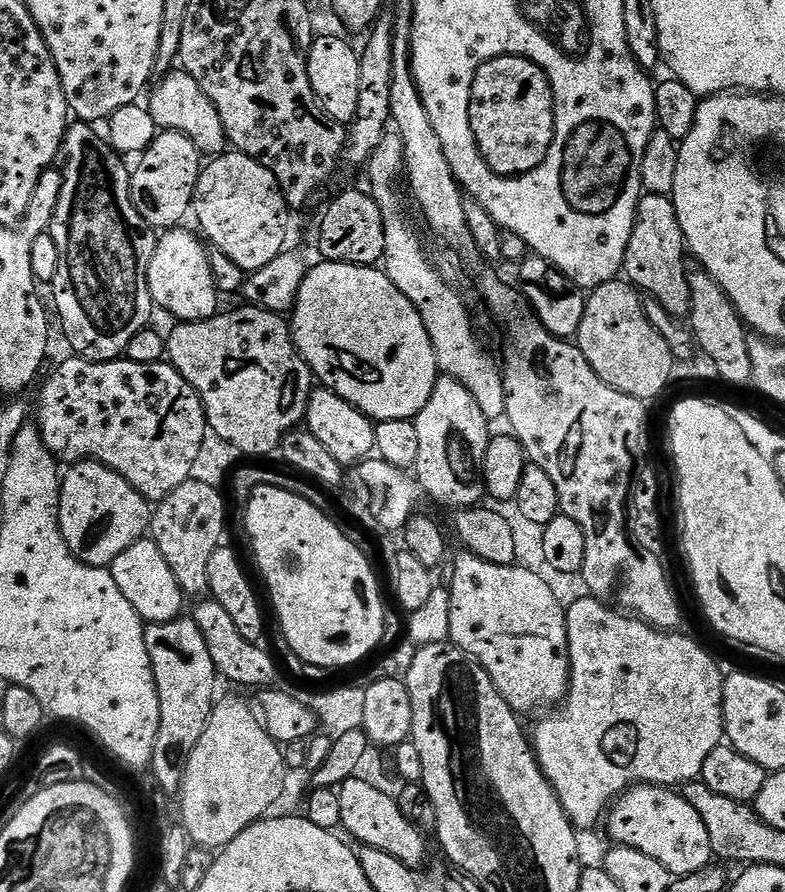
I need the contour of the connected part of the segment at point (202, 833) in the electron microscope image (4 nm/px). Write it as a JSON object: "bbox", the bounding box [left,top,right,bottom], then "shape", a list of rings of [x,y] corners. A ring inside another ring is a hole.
{"bbox":[178,700,284,850],"shape":[[[224,700],[213,707],[206,730],[186,762],[178,793],[178,820],[193,845],[222,850],[242,830],[273,811],[284,792],[284,756],[280,752],[281,745],[265,730],[253,705]]]}

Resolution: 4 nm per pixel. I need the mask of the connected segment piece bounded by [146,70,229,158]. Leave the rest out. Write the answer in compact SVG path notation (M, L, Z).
M173 70L169 74L159 77L156 89L151 89L146 100L146 107L153 116L157 129L166 132L186 134L194 146L198 146L201 154L208 158L215 158L229 147L228 139L222 126L222 118L218 118L218 110L210 98L206 98L206 90L190 78L183 70Z

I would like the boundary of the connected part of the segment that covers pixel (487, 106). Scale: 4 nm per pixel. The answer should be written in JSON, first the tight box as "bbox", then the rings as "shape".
{"bbox":[468,55,556,178],"shape":[[[506,55],[490,59],[475,72],[468,117],[475,149],[482,154],[484,164],[495,177],[515,178],[533,172],[545,160],[556,133],[552,83],[536,63],[524,56]]]}

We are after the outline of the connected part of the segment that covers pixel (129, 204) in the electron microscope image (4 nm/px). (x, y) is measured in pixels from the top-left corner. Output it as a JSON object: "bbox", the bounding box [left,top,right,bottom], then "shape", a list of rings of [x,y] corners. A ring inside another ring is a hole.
{"bbox":[50,122,158,362],"shape":[[[76,122],[69,127],[68,131],[64,134],[64,142],[62,145],[63,155],[66,157],[68,155],[68,161],[65,164],[62,164],[62,171],[64,173],[64,181],[62,182],[62,194],[58,198],[58,206],[54,210],[54,218],[52,219],[51,226],[51,234],[54,238],[54,246],[58,246],[58,274],[52,280],[50,285],[50,291],[52,291],[52,300],[56,303],[56,312],[60,315],[60,324],[64,327],[64,336],[68,339],[68,344],[73,348],[75,355],[82,360],[93,360],[94,362],[106,362],[107,360],[119,360],[121,357],[127,353],[128,347],[130,346],[130,338],[134,338],[134,334],[138,334],[143,330],[143,328],[149,327],[150,321],[148,320],[152,316],[152,312],[154,313],[154,305],[152,302],[152,295],[150,294],[150,290],[148,289],[148,267],[150,266],[150,258],[154,258],[154,250],[156,249],[156,242],[158,239],[157,233],[153,230],[151,226],[148,225],[147,222],[142,218],[142,214],[138,214],[138,210],[134,206],[134,202],[132,201],[132,178],[130,175],[129,165],[124,165],[125,162],[122,159],[122,156],[112,148],[111,144],[107,140],[103,140],[102,138],[98,138],[97,135],[94,134],[94,131],[91,130],[91,126],[88,122]]]}

